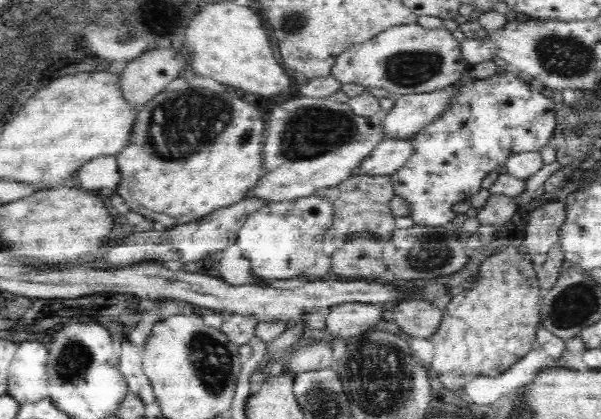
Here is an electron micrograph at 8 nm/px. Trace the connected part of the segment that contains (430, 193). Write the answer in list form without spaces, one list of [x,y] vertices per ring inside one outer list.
[[[505,71],[461,85],[445,115],[428,123],[412,136],[415,142],[413,155],[401,169],[390,175],[395,195],[409,202],[409,217],[415,224],[423,227],[446,227],[457,233],[459,229],[456,230],[451,224],[457,215],[451,207],[455,203],[471,199],[481,189],[487,173],[503,167],[511,155],[541,151],[560,128],[555,110],[555,103],[551,98],[529,87],[528,81],[522,76],[514,76]]]

